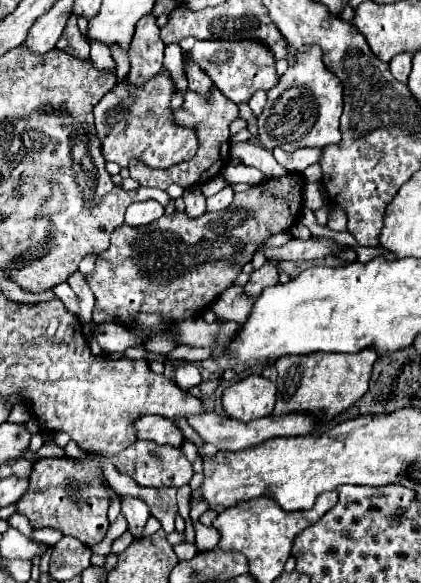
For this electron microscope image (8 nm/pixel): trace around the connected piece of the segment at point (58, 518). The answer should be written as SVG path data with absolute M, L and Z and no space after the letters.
M90 454L88 460L38 460L32 466L30 490L18 502L18 512L24 514L32 528L54 528L70 534L86 546L98 544L108 530L106 510L110 506L108 494L100 482L102 456Z

